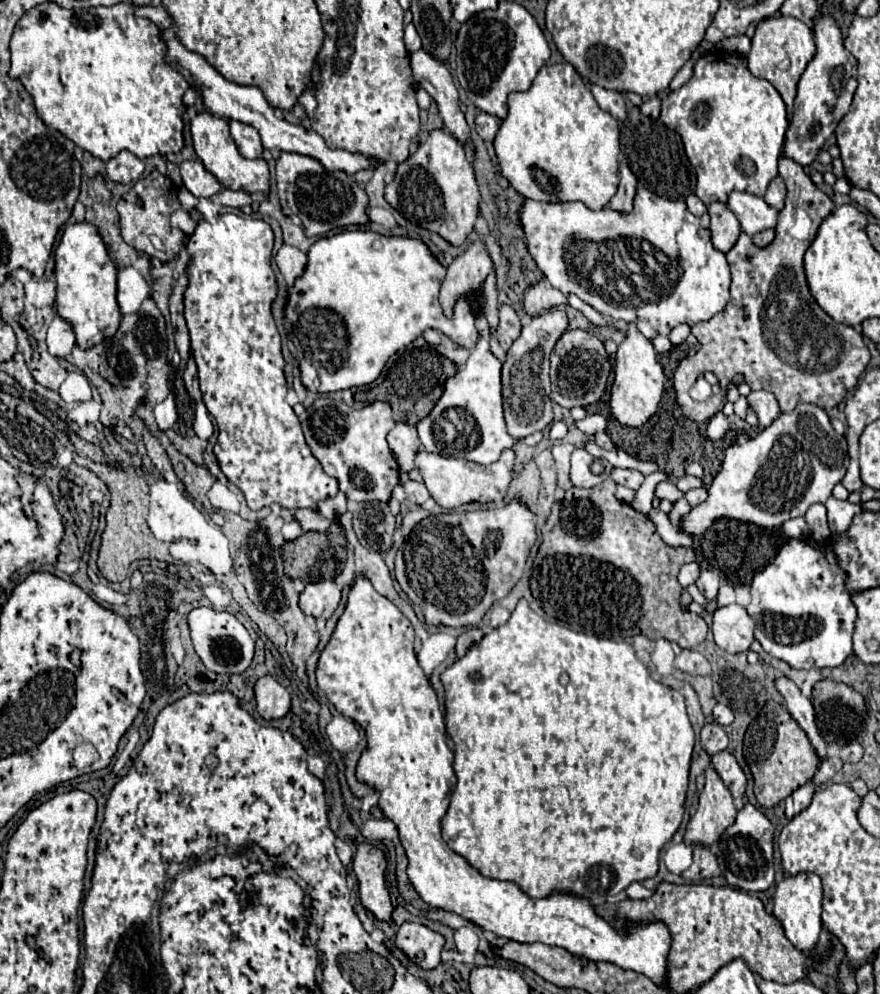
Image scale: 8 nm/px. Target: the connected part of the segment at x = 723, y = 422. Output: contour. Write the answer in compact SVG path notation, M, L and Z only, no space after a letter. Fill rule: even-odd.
M719 411L715 417L711 417L709 419L709 427L707 427L707 435L709 435L709 439L713 439L713 441L717 441L717 439L723 439L725 437L725 433L727 433L727 429L729 429L729 423L727 423L727 417Z

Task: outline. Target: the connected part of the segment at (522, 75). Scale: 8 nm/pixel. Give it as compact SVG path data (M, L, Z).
M499 1L497 9L479 11L477 15L473 15L473 19L467 19L457 33L455 47L457 47L457 79L461 87L467 91L469 99L477 105L477 109L487 111L499 119L507 115L507 95L511 91L527 91L537 71L551 55L549 43L543 31L539 29L537 21L529 15L529 11L523 5L515 1Z

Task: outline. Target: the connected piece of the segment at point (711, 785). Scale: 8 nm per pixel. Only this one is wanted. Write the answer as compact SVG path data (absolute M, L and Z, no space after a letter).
M707 767L705 777L707 781L699 795L699 807L687 825L683 843L711 847L733 823L737 809L733 807L733 797L729 789L723 785L713 767Z

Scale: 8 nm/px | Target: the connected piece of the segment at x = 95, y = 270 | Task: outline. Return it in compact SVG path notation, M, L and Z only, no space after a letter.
M73 223L67 225L61 243L55 249L55 311L65 319L75 333L77 347L87 349L87 343L93 345L109 339L117 333L121 311L117 305L117 267L107 255L107 249L97 233L97 227L91 223Z

